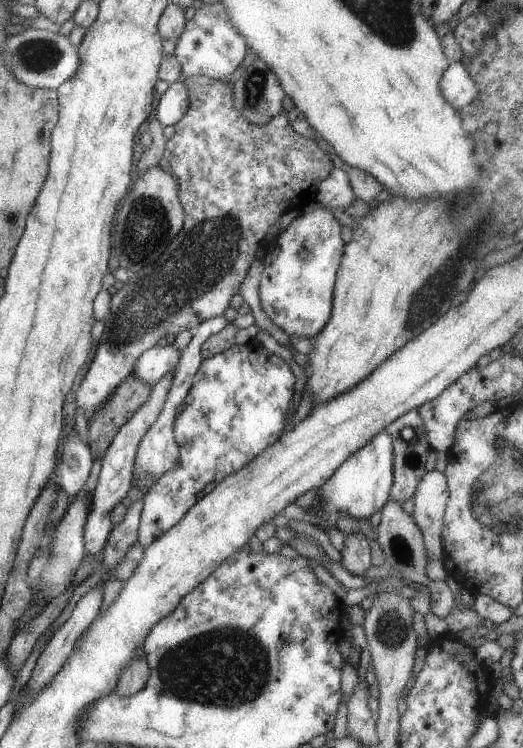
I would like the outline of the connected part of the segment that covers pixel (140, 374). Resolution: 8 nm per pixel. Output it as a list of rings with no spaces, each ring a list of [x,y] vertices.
[[[155,344],[140,354],[138,360],[135,360],[130,375],[139,381],[151,385],[156,384],[163,374],[176,368],[180,357],[180,350],[177,350],[173,344],[168,344],[165,347]]]

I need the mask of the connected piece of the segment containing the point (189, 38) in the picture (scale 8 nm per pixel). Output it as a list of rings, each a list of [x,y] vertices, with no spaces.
[[[218,1],[211,5],[203,3],[192,20],[186,23],[184,32],[177,40],[174,55],[180,61],[181,72],[187,77],[204,75],[220,79],[240,66],[248,49],[245,36],[232,28],[228,12]]]

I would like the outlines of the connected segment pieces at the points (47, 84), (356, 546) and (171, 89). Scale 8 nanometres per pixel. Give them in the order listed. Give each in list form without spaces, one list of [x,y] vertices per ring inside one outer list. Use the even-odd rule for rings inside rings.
[[[24,29],[24,32],[9,36],[2,45],[2,60],[10,68],[12,76],[34,88],[56,90],[78,68],[79,56],[66,36],[46,29]]]
[[[360,533],[349,534],[341,554],[341,564],[352,575],[364,577],[368,568],[372,566],[370,541]]]
[[[184,81],[173,82],[162,95],[157,108],[157,119],[164,125],[176,124],[189,109],[190,97]]]

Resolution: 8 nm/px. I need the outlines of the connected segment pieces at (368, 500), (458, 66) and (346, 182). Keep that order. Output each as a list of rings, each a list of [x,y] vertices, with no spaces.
[[[384,430],[336,469],[319,488],[317,503],[307,512],[315,516],[320,525],[326,524],[334,528],[344,516],[370,519],[372,514],[376,514],[389,501],[393,485],[393,458],[393,440]]]
[[[461,61],[449,63],[440,79],[443,97],[455,108],[467,105],[477,93],[475,80],[470,76]]]
[[[333,167],[332,172],[319,184],[317,200],[324,207],[347,208],[356,198],[347,172]]]

